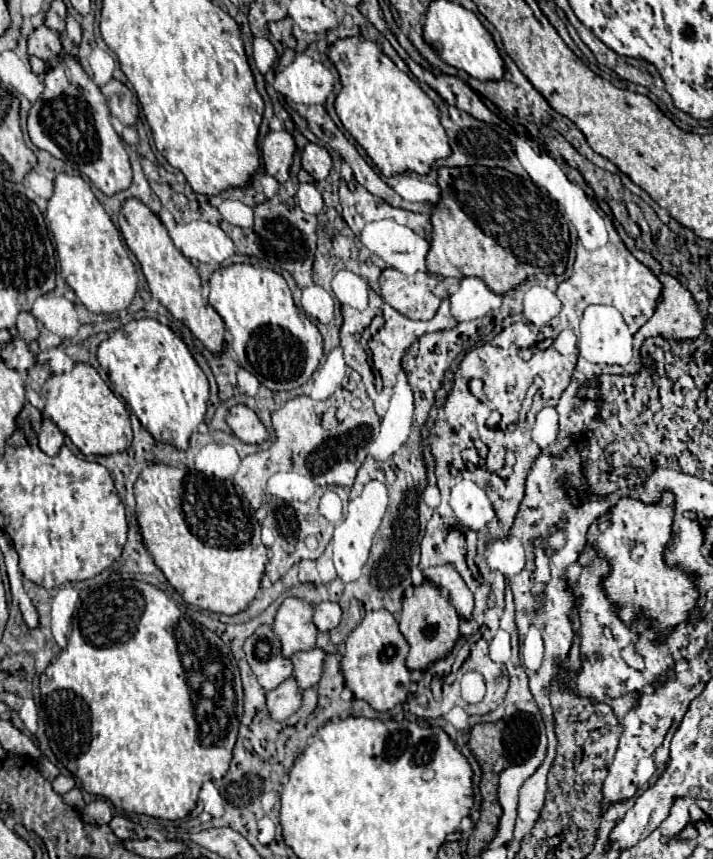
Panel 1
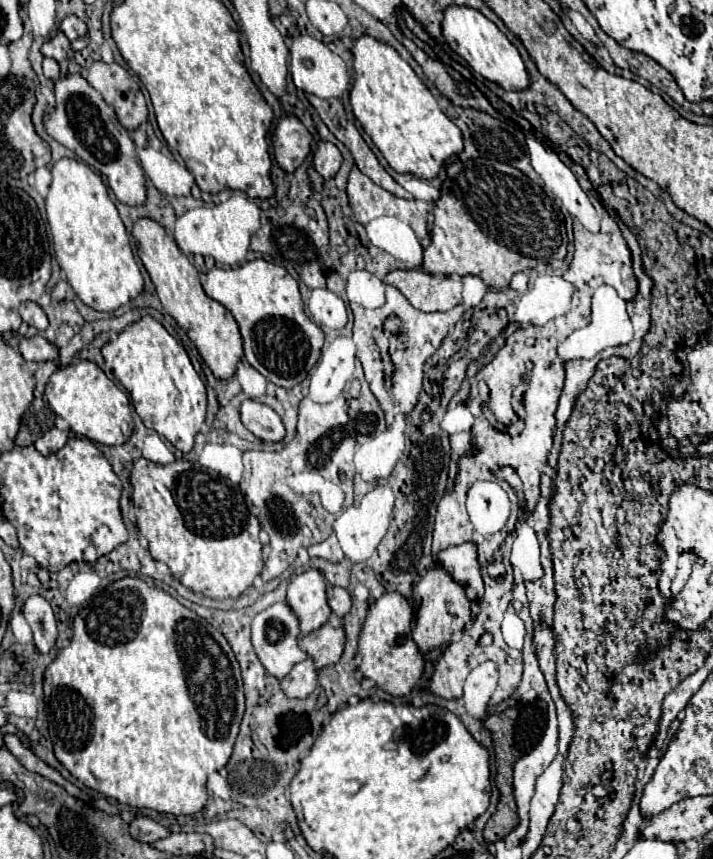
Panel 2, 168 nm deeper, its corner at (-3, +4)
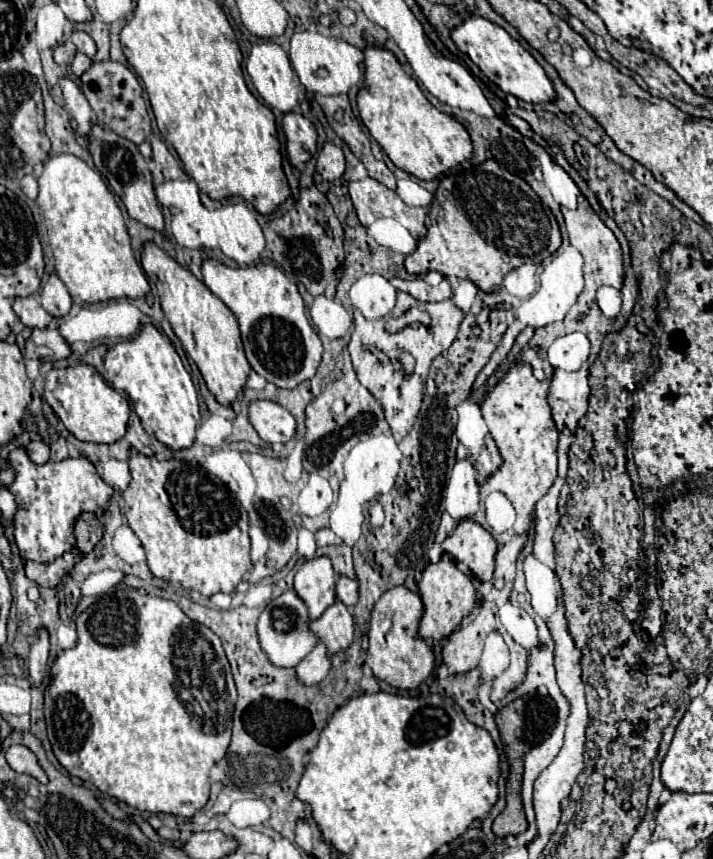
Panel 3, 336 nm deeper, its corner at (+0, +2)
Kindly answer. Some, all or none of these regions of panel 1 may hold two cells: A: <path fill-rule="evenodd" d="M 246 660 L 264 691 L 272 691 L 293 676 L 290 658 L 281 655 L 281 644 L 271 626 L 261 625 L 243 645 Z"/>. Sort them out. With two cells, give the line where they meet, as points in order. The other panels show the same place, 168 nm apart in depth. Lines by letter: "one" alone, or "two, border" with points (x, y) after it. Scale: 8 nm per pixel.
A: one

